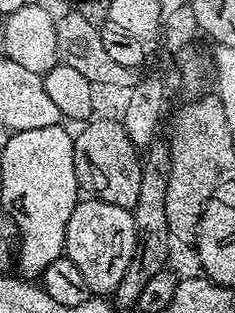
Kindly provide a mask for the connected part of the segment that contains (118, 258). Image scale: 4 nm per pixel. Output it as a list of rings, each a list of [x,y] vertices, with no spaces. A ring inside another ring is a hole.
[[[88,196],[85,199],[85,202],[84,199],[77,201],[74,212],[70,212],[64,237],[64,254],[74,260],[86,284],[90,284],[93,295],[108,296],[118,288],[118,284],[122,284],[126,268],[130,268],[136,259],[136,221],[132,218],[132,210],[106,204],[101,198]]]

